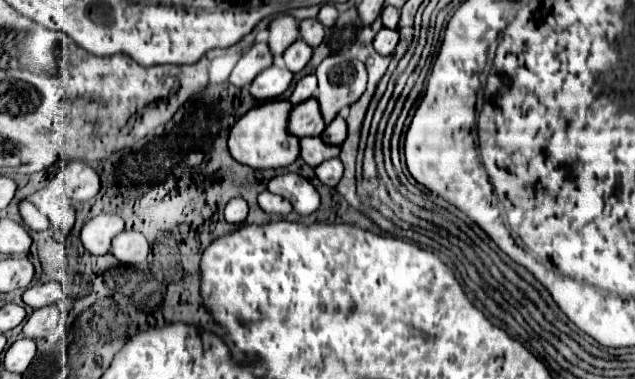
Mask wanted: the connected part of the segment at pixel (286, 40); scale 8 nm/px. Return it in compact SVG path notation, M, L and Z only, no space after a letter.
M280 16L276 20L270 22L270 38L268 38L268 46L274 58L280 58L284 54L284 50L294 44L300 36L298 32L298 24L292 16Z

